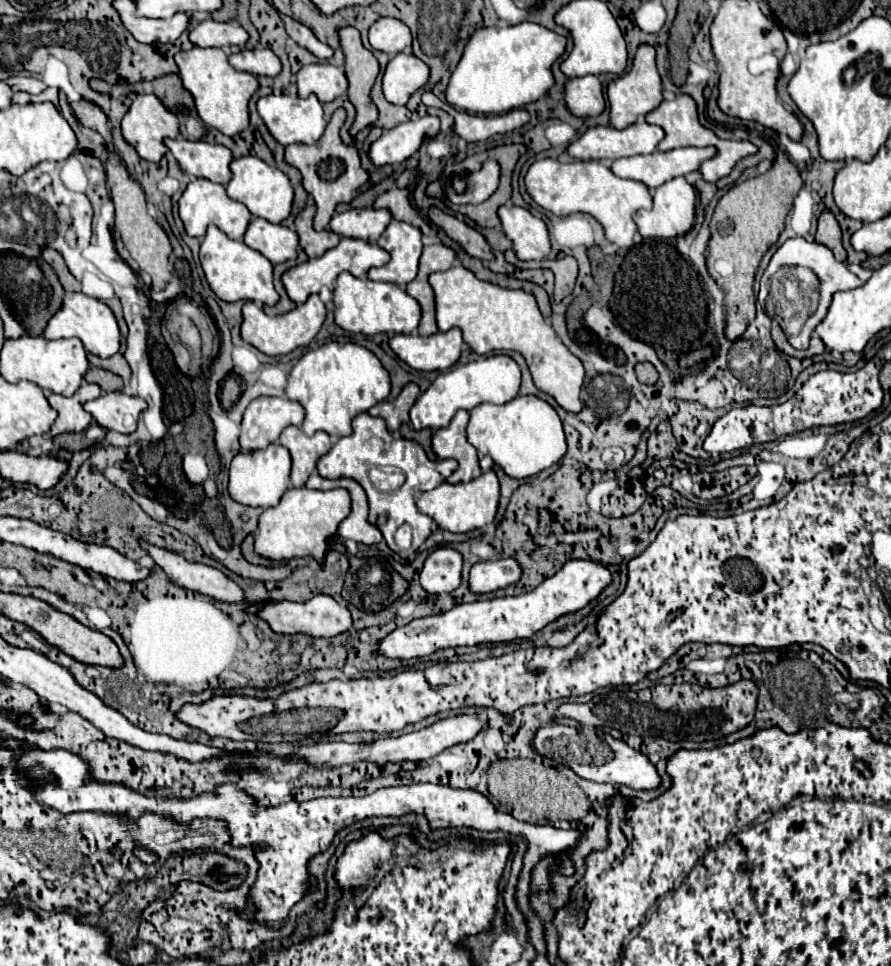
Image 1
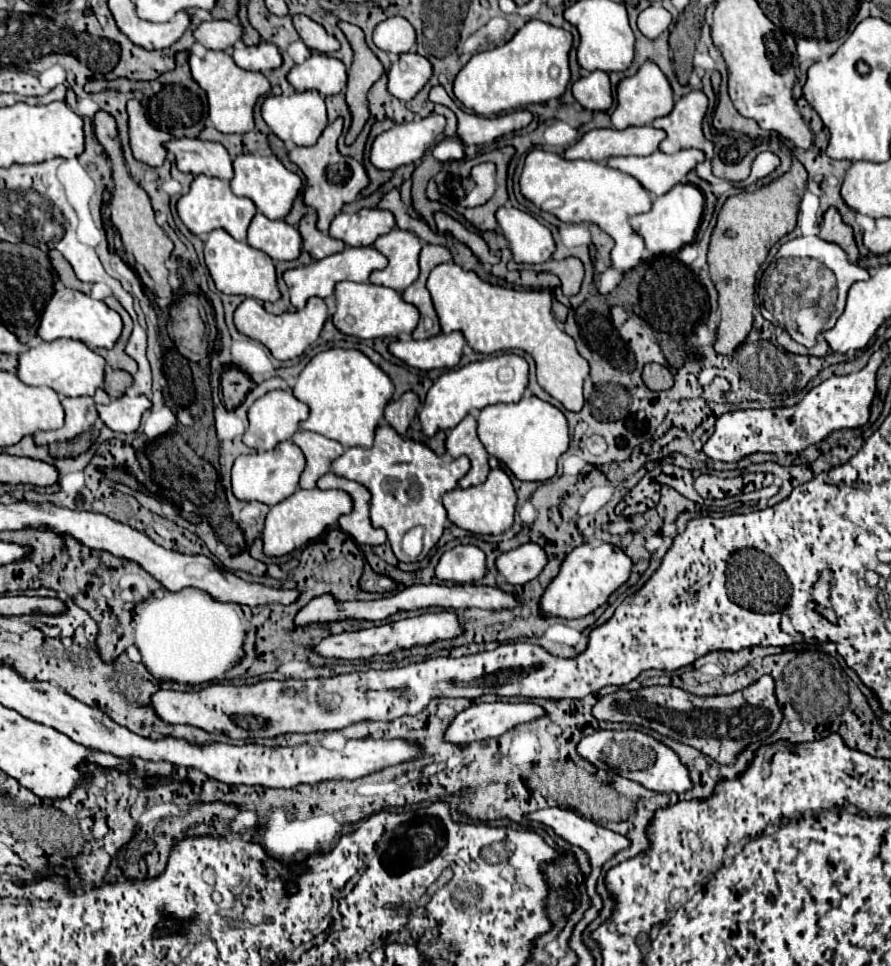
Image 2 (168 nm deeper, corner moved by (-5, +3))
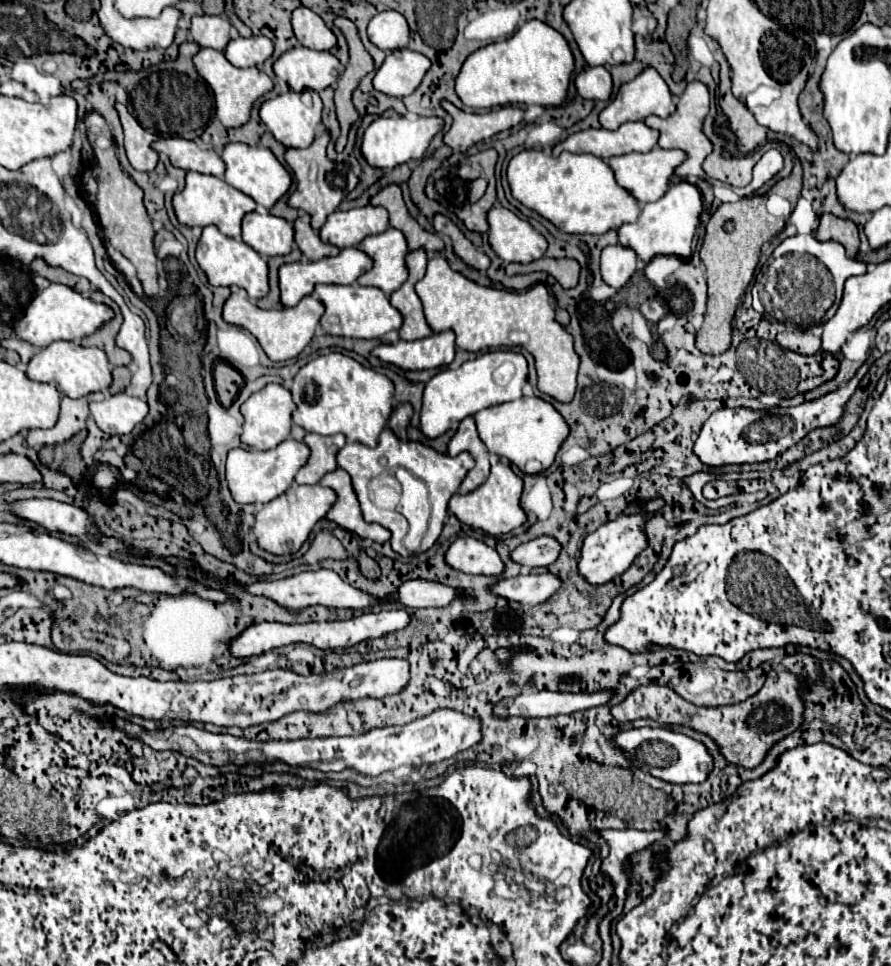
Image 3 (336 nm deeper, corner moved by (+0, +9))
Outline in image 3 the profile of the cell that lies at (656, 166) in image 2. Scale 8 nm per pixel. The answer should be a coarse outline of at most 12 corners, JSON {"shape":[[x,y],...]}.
{"shape":[[680,149],[612,157],[616,183],[638,203],[660,199],[686,159]]}

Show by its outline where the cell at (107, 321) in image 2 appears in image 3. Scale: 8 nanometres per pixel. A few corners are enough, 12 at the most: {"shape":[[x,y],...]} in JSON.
{"shape":[[50,283],[12,325],[36,349],[80,343],[112,309]]}

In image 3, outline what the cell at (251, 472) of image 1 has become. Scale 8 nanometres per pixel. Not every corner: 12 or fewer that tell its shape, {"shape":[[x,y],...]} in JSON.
{"shape":[[286,439],[268,451],[232,449],[234,501],[268,503],[286,493],[310,449]]}

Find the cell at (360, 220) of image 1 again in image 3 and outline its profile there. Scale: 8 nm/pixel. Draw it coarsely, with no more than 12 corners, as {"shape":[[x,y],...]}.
{"shape":[[388,211],[330,213],[320,239],[344,249],[388,229]]}

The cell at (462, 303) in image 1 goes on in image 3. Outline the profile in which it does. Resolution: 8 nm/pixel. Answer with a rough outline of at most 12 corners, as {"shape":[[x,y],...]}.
{"shape":[[432,257],[416,293],[474,353],[520,345],[572,401],[580,359],[546,285],[482,287]]}

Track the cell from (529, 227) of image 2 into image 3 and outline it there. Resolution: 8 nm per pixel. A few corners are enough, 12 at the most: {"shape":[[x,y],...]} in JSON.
{"shape":[[494,205],[488,241],[506,263],[532,263],[546,239],[512,211]]}

